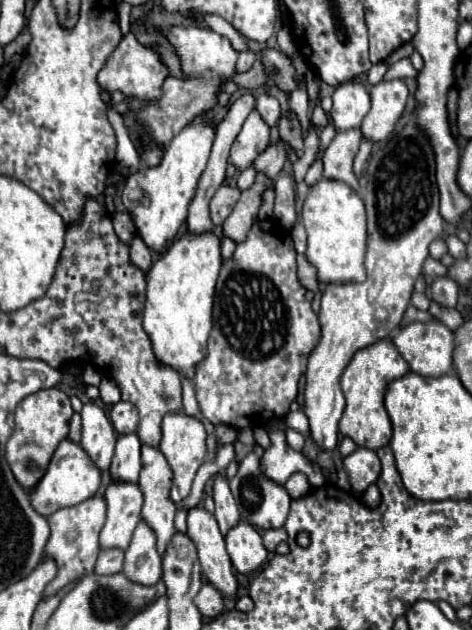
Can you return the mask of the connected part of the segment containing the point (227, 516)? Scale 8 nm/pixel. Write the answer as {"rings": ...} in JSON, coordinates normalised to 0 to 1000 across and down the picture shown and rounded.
{"rings":[[[477,756],[456,759],[451,794],[456,794],[456,822],[464,829],[464,841],[477,848],[477,844],[485,844],[485,838],[494,838],[494,832],[511,829],[502,797],[498,797],[489,778],[485,778]]]}

